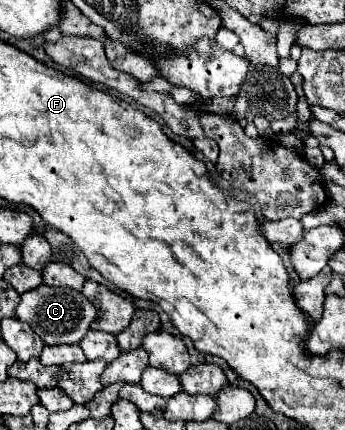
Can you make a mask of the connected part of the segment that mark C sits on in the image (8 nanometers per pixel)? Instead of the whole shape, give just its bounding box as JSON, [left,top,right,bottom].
[17,285,97,345]

